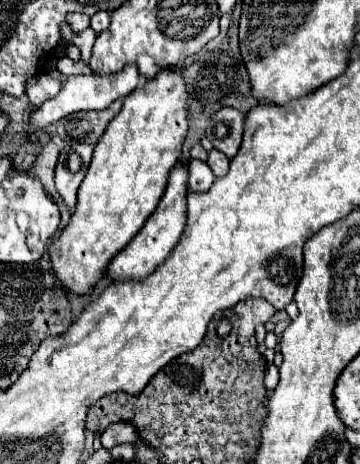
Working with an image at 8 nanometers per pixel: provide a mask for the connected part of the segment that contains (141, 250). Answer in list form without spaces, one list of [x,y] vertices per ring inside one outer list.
[[[175,166],[169,172],[167,188],[153,210],[153,214],[147,218],[143,228],[133,236],[133,240],[109,262],[105,276],[115,282],[115,280],[145,280],[151,276],[171,254],[171,250],[177,246],[179,236],[183,234],[183,226],[187,220],[187,204],[183,204],[183,196],[187,196],[187,168],[185,166]]]

